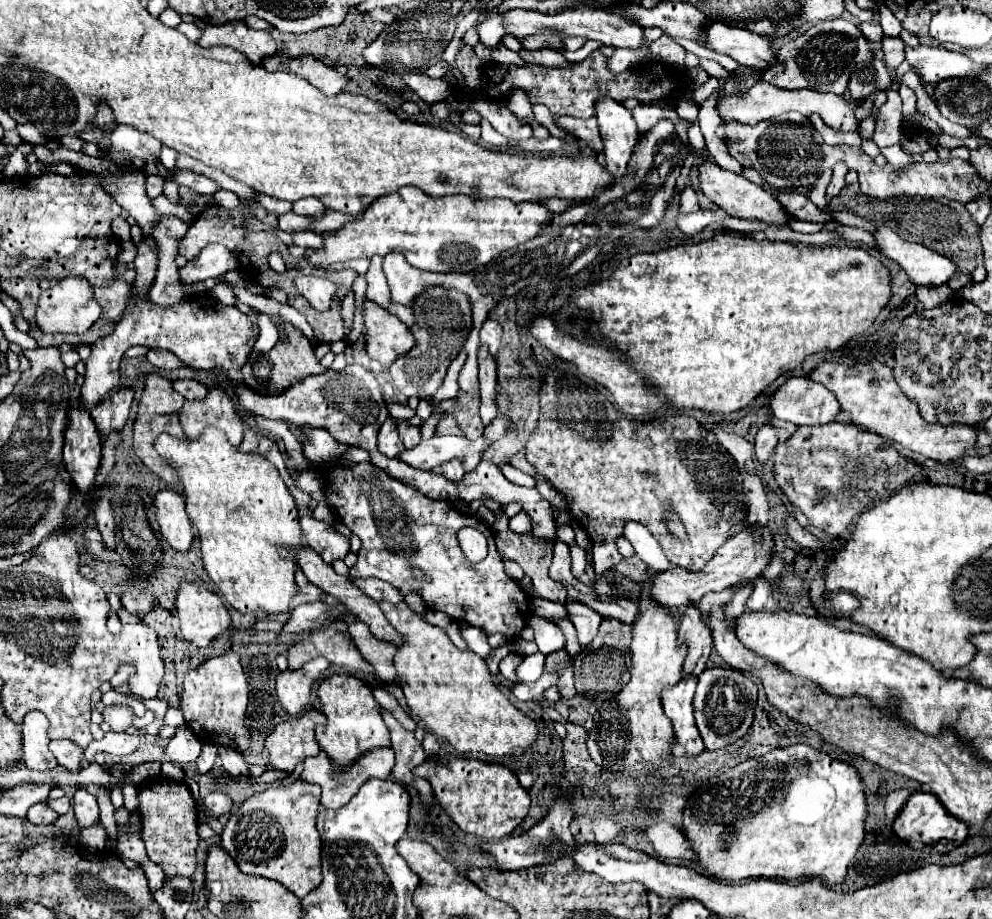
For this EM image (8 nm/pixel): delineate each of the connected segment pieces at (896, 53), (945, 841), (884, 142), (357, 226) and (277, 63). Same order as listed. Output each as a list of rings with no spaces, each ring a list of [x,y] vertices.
[[[884,37],[882,39],[882,53],[884,61],[892,67],[898,67],[904,61],[904,41],[900,37]]]
[[[918,791],[914,795],[910,795],[908,803],[904,805],[904,809],[898,813],[894,825],[892,825],[892,831],[902,839],[906,841],[910,847],[934,847],[936,851],[940,853],[946,853],[958,845],[962,845],[966,839],[968,839],[968,825],[962,823],[960,819],[954,819],[954,815],[950,815],[940,799],[936,799],[934,793],[924,793],[924,791]]]
[[[892,87],[886,89],[886,103],[878,109],[878,117],[876,117],[876,131],[874,131],[874,143],[878,147],[890,147],[900,143],[904,131],[900,131],[902,127],[902,101],[898,91],[894,91]]]
[[[402,187],[396,193],[384,195],[376,199],[366,211],[360,221],[344,225],[340,231],[336,231],[334,237],[324,241],[324,249],[314,251],[306,249],[306,259],[314,269],[328,267],[338,261],[350,261],[350,259],[362,259],[372,255],[388,255],[392,251],[402,253],[406,261],[418,269],[424,271],[436,271],[436,273],[468,273],[476,271],[492,261],[492,257],[500,255],[506,249],[518,247],[520,243],[526,243],[534,239],[542,229],[550,225],[552,213],[542,203],[512,203],[510,199],[472,199],[468,195],[450,195],[450,197],[428,197],[416,187]]]
[[[264,57],[262,65],[268,71],[290,71],[296,75],[302,75],[308,83],[316,85],[324,95],[336,95],[344,89],[346,85],[346,75],[338,73],[334,67],[322,63],[316,57],[300,57],[300,59],[292,59],[292,57],[276,57],[272,61],[272,57]]]

